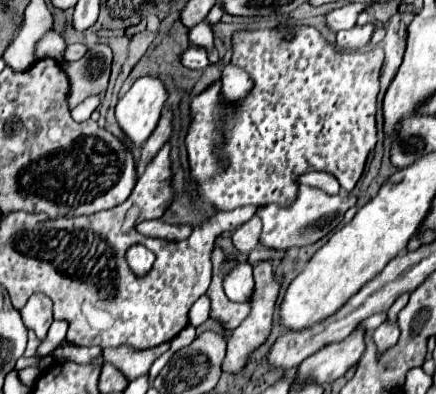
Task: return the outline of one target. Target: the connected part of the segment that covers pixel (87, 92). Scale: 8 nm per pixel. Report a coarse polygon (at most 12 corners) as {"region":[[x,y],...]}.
{"region":[[99,43],[63,63],[69,109],[105,93],[111,47]]}

